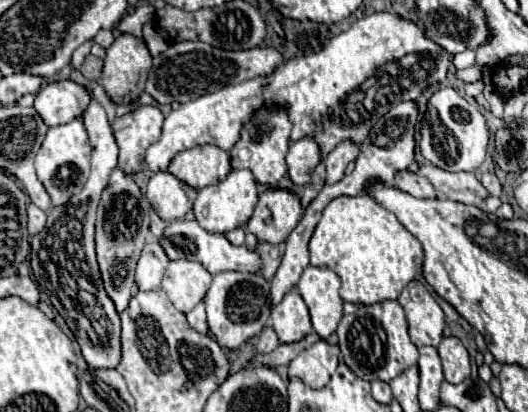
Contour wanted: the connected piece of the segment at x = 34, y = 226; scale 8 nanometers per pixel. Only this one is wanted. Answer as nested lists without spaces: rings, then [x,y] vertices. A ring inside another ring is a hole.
[[[29,205],[27,207],[27,213],[29,213],[29,233],[31,235],[37,235],[39,231],[43,231],[47,215],[39,207],[35,207],[35,205]]]

